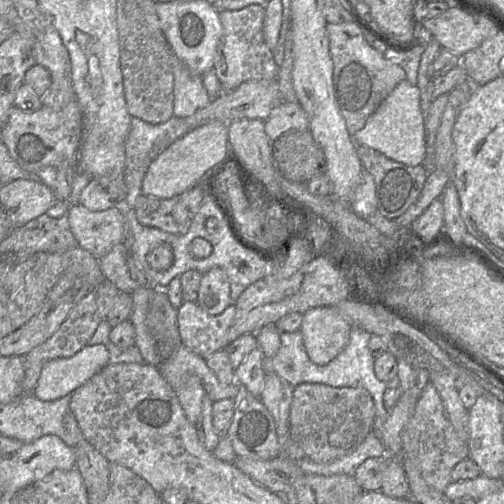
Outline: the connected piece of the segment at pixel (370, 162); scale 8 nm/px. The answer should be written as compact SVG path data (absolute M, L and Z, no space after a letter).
M358 146L357 153L363 168L373 176L379 214L388 219L396 219L403 215L416 202L424 187L429 174L425 166L407 166L367 146Z

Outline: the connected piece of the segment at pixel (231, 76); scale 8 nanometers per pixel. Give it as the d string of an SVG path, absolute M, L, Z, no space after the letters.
M249 5L236 11L219 11L223 33L217 47L213 69L224 92L231 92L249 80L275 79L278 73L272 50L267 46L263 23L265 7Z

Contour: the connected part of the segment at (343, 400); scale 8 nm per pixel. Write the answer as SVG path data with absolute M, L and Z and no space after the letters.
M301 383L294 387L290 407L290 437L303 451L304 457L316 463L329 463L355 451L374 429L376 420L371 395L360 387L333 387L321 383Z

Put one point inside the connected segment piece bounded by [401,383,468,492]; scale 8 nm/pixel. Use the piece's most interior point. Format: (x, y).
(430, 441)

